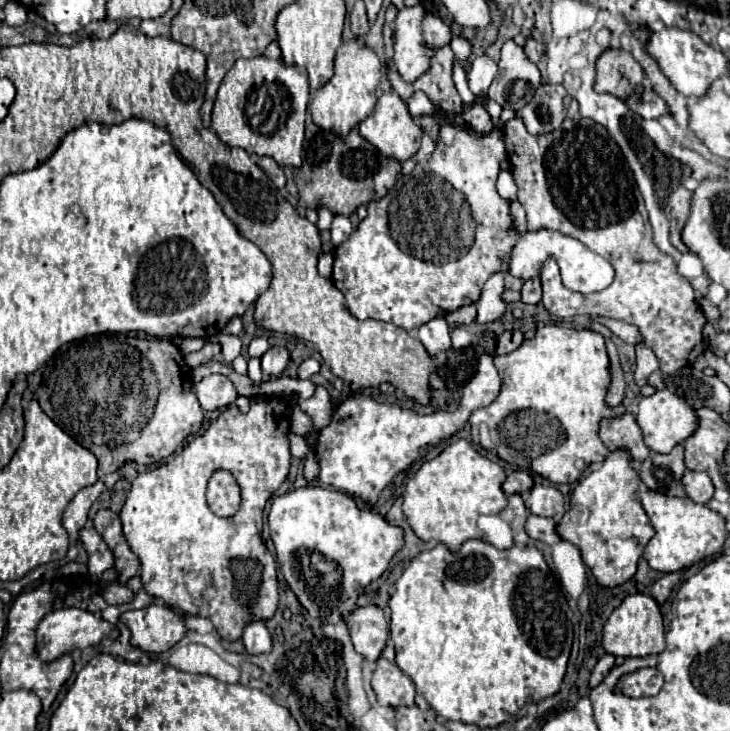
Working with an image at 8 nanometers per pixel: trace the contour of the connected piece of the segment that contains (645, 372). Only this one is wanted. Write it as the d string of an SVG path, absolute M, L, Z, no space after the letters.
M637 344L635 346L636 354L636 368L633 378L635 378L635 384L639 388L643 388L647 384L647 376L653 372L653 370L659 369L659 361L653 350L645 346L645 344Z

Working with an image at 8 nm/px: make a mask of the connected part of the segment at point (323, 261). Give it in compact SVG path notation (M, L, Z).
M323 253L319 256L317 269L321 276L330 278L332 275L334 255L331 253Z

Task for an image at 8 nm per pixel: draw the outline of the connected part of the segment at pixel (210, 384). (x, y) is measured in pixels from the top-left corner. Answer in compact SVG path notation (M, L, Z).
M221 374L205 376L205 380L193 386L193 392L203 410L223 410L229 404L235 404L239 396L233 382Z

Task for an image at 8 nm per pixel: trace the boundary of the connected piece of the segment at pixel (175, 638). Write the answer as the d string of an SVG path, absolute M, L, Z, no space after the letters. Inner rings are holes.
M159 604L129 610L121 614L121 622L131 630L131 644L143 652L167 652L185 636L183 616Z

